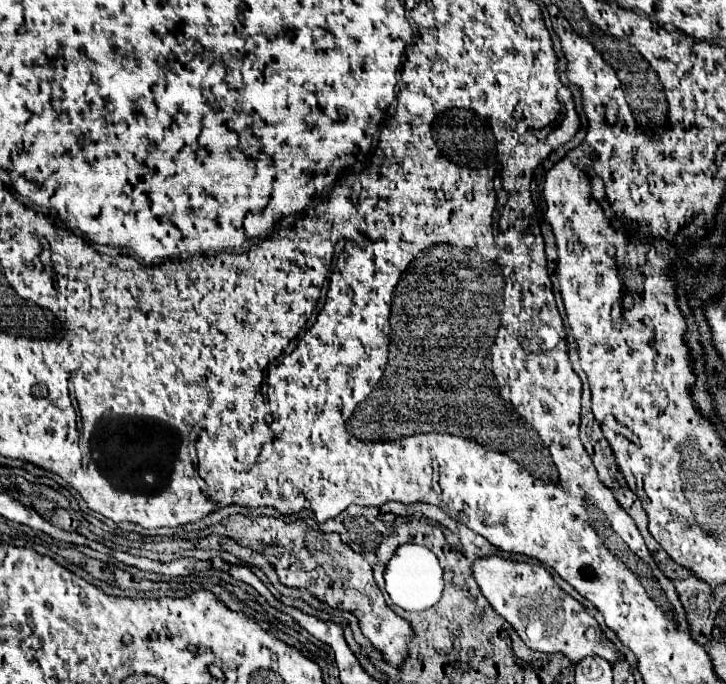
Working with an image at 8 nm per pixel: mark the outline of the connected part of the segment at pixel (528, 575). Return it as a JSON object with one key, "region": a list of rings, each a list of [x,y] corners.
{"region":[[[489,555],[473,563],[473,575],[493,609],[511,623],[529,649],[541,653],[561,653],[569,657],[571,663],[579,663],[587,655],[601,655],[609,663],[623,657],[623,653],[601,633],[599,623],[587,613],[583,603],[567,595],[545,567],[513,563]]]}

